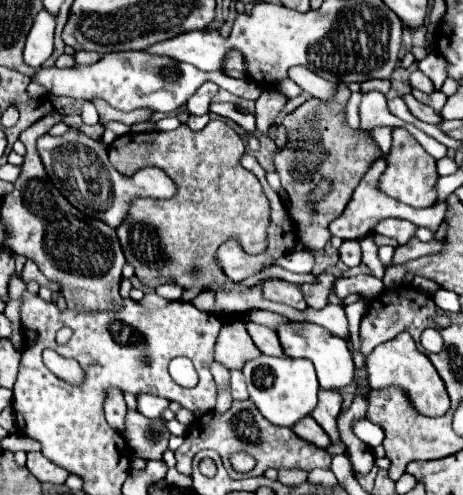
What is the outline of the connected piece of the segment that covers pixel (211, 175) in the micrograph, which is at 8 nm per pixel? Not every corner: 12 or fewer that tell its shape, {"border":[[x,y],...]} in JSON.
{"border":[[221,120],[129,132],[121,174],[165,170],[171,200],[135,200],[117,228],[147,288],[223,292],[217,248],[267,247],[269,200]]}

